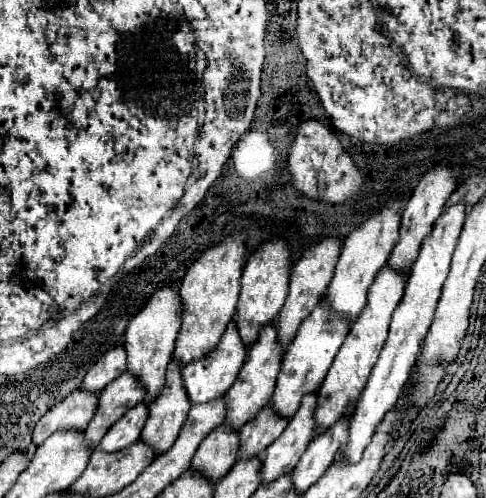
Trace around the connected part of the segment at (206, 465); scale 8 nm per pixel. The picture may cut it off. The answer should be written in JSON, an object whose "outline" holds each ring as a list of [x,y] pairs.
{"outline":[[[219,426],[201,442],[191,466],[203,470],[203,474],[215,482],[233,468],[233,464],[237,462],[237,452],[239,432],[227,426]]]}

